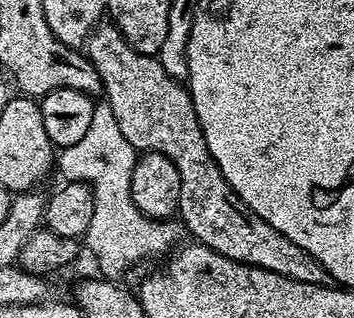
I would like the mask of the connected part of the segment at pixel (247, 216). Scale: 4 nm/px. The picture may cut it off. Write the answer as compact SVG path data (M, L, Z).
M102 23L93 30L87 42L87 56L101 80L104 104L109 105L111 111L115 111L115 119L119 119L119 131L123 131L127 143L131 143L135 151L167 155L167 159L175 163L175 171L179 171L181 184L177 213L179 218L181 217L180 224L189 228L189 233L193 236L190 238L194 242L206 245L211 251L227 259L258 265L260 269L275 271L287 279L299 279L299 283L330 284L329 272L325 270L323 263L319 263L307 251L303 251L303 247L291 243L287 235L275 231L271 223L259 219L259 215L255 215L255 211L248 209L243 199L235 195L227 179L223 179L223 171L219 171L215 159L211 159L211 151L207 151L207 139L203 139L203 131L199 127L199 119L195 115L188 88L182 82L171 79L171 75L167 75L167 71L163 71L163 67L157 62L156 56L135 51L135 47L127 43L127 39L112 23Z

